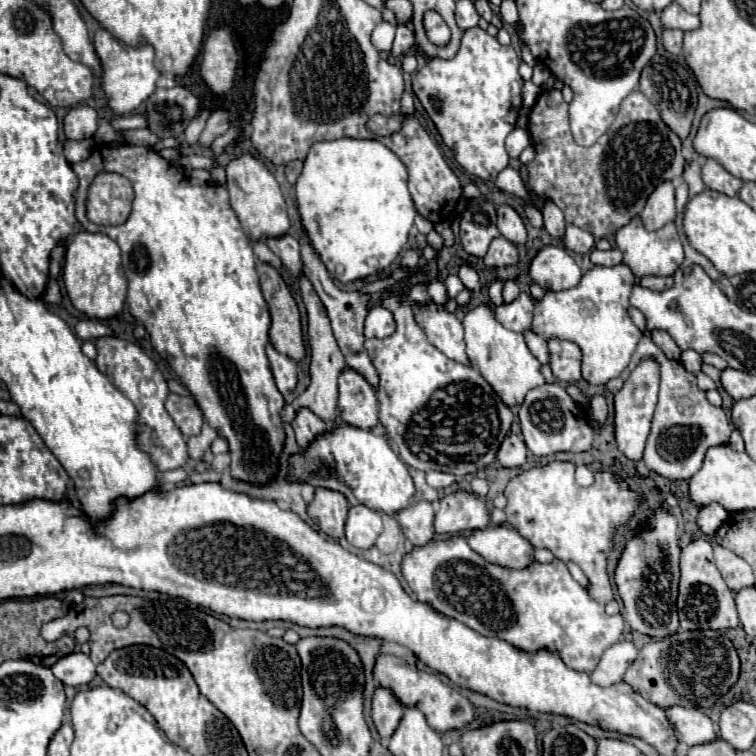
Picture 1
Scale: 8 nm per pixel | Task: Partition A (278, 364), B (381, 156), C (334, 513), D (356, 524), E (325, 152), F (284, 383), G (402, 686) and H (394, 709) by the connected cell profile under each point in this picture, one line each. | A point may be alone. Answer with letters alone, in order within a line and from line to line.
A F
B E
C
D
G
H

